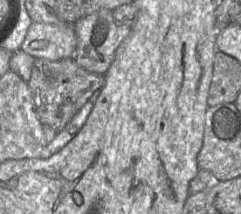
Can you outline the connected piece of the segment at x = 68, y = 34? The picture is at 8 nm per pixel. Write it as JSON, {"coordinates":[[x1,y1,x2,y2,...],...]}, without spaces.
{"coordinates":[[33,22,20,50,34,58,57,61,73,58,77,47,74,25]]}

